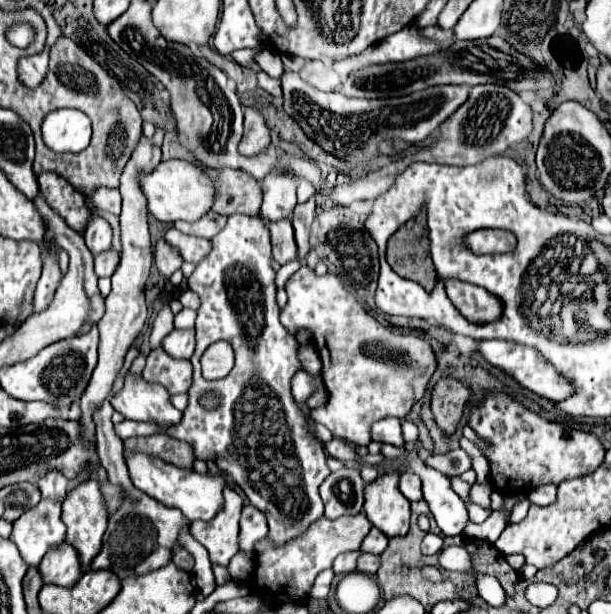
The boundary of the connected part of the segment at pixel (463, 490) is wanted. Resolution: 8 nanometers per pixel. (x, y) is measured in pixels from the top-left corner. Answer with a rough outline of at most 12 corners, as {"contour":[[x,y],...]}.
{"contour":[[453,477],[453,491],[469,505],[471,485]]}

